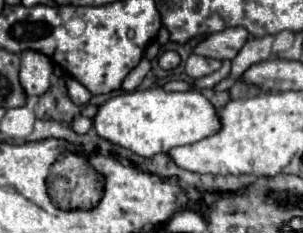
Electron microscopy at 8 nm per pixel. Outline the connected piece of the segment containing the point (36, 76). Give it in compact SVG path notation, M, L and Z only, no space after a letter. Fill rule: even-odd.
M32 50L22 52L22 68L20 68L20 84L26 96L42 96L50 86L52 76L52 60L44 54L36 54Z

